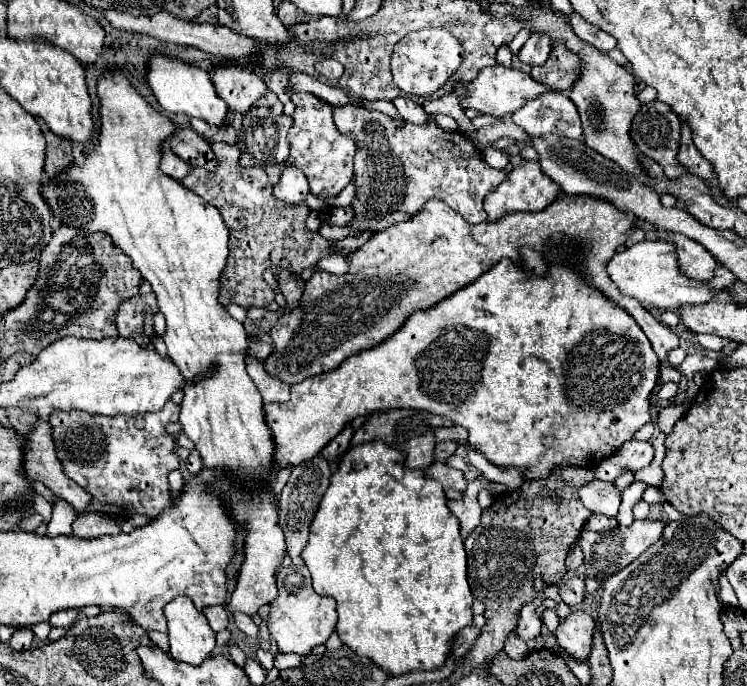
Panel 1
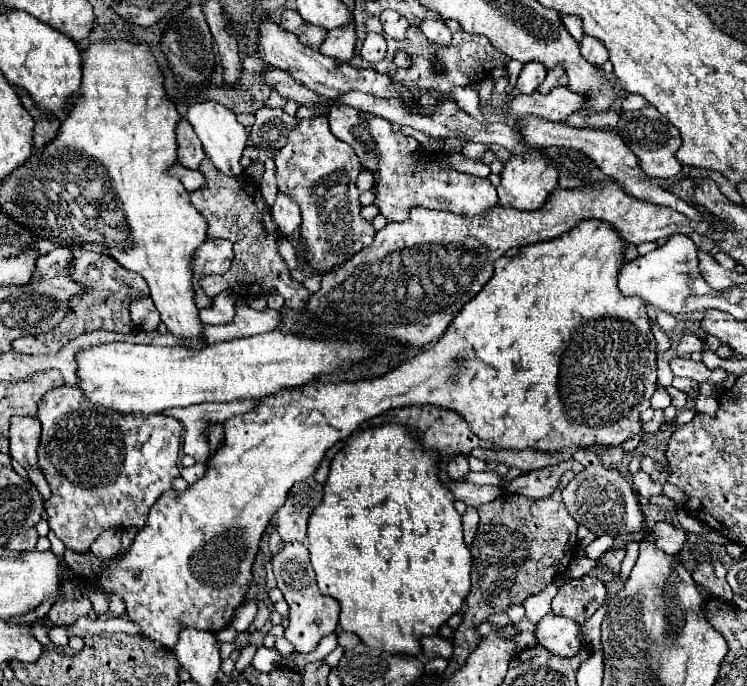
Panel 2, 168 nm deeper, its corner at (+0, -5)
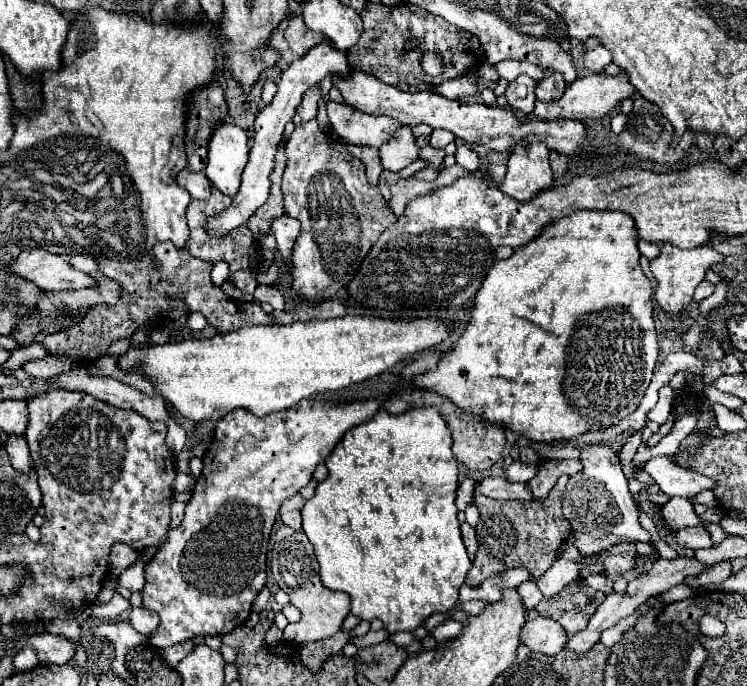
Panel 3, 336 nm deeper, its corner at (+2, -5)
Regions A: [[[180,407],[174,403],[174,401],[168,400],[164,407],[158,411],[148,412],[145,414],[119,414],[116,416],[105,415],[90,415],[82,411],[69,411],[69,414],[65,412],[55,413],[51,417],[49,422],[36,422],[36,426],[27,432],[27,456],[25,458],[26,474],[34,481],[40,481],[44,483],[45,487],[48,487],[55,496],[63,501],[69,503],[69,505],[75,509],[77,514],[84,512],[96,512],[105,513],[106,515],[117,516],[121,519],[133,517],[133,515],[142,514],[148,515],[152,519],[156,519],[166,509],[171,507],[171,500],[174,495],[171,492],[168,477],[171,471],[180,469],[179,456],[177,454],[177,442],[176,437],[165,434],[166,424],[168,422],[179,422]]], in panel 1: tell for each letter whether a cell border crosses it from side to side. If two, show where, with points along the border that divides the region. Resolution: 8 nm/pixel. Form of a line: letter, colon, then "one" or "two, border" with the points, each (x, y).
A: two, border (49, 422), (55, 455), (61, 463), (64, 473), (82, 486), (92, 497), (87, 511)

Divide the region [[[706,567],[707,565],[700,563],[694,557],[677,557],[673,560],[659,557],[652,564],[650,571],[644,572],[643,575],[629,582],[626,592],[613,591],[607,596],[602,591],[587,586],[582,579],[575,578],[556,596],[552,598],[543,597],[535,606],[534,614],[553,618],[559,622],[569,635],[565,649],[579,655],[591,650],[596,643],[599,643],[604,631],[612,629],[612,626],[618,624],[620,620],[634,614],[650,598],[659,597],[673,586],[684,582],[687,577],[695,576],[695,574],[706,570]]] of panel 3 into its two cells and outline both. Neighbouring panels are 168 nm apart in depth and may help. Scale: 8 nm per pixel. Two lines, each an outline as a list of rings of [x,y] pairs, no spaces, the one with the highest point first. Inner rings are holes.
[[[663,557],[656,558],[650,571],[644,572],[643,575],[629,582],[626,592],[610,592],[610,594],[606,596],[604,602],[598,606],[596,612],[594,612],[590,621],[588,621],[586,628],[576,634],[569,635],[565,649],[576,652],[577,655],[591,650],[596,643],[599,643],[604,631],[612,629],[612,626],[618,624],[620,620],[634,614],[634,612],[640,609],[640,606],[650,600],[650,598],[659,597],[664,592],[667,592],[667,590],[670,590],[670,588],[673,588],[673,586],[677,586],[677,584],[684,582],[687,577],[695,576],[695,574],[699,574],[706,570],[706,567],[707,565],[700,563],[694,557],[677,557],[673,560],[667,560]]]
[[[575,578],[552,598],[542,598],[535,606],[534,614],[553,618],[563,626],[568,635],[584,630],[588,621],[604,602],[606,595]]]

